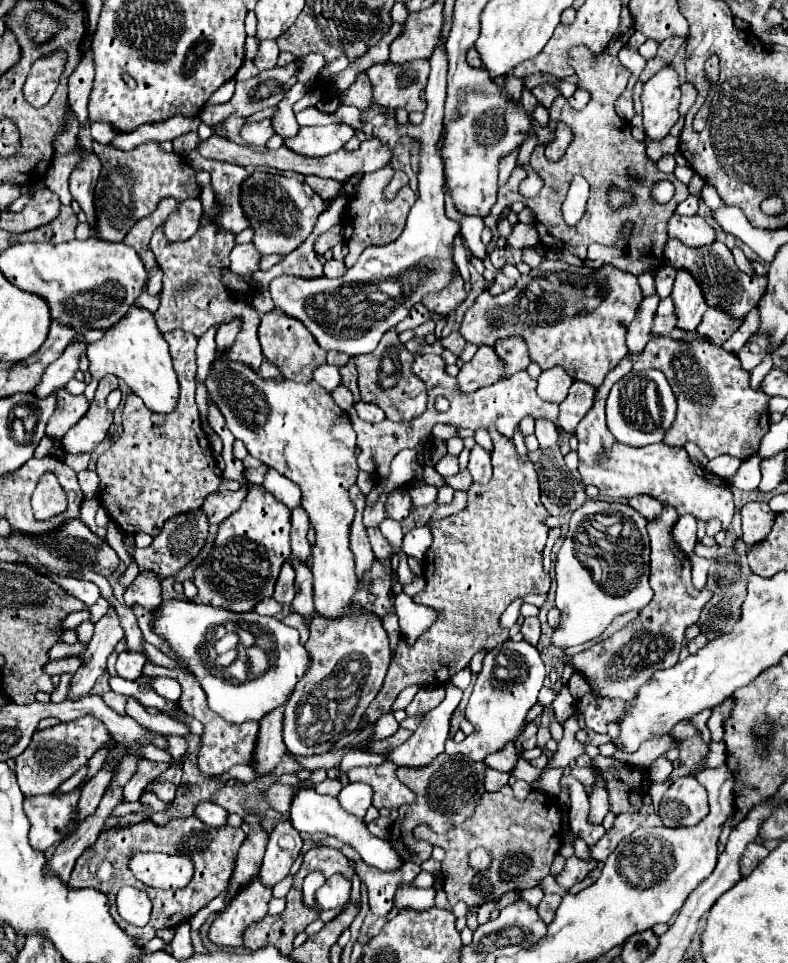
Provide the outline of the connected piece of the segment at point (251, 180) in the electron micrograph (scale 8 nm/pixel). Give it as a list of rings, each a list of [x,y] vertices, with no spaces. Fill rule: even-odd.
[[[254,171],[240,187],[240,205],[244,209],[250,227],[254,229],[254,247],[260,255],[278,253],[288,255],[300,247],[312,233],[318,215],[326,209],[326,201],[320,195],[308,197],[302,189],[302,181],[268,171]]]

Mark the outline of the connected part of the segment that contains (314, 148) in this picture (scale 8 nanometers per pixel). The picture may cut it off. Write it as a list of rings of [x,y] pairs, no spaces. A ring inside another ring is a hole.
[[[326,125],[326,127],[302,127],[298,131],[298,135],[294,139],[290,139],[290,143],[284,141],[286,147],[298,151],[300,155],[310,155],[310,157],[324,157],[324,155],[330,155],[338,149],[342,149],[350,139],[354,137],[354,127],[350,125]]]

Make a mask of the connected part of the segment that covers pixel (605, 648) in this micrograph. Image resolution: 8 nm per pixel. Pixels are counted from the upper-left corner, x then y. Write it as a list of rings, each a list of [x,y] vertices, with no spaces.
[[[670,505],[662,509],[662,513],[648,523],[648,535],[652,545],[650,555],[650,587],[654,589],[652,601],[640,611],[638,619],[628,623],[620,633],[604,643],[596,643],[592,649],[586,649],[574,657],[564,657],[564,661],[572,661],[574,667],[592,679],[592,687],[600,691],[602,697],[632,701],[638,695],[638,689],[648,683],[656,671],[674,667],[678,663],[680,647],[684,641],[684,631],[694,625],[700,617],[702,607],[710,599],[712,591],[698,591],[692,585],[690,577],[690,557],[682,553],[682,549],[672,539],[674,523],[678,521],[678,511]]]

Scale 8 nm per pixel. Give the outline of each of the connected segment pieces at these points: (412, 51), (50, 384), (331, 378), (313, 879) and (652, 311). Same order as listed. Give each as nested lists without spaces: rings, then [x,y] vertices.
[[[436,1],[434,7],[418,13],[410,13],[404,31],[392,41],[390,61],[406,63],[412,59],[428,59],[434,43],[440,37],[442,29],[442,1]]]
[[[84,341],[70,343],[70,347],[66,347],[66,351],[54,363],[50,363],[46,375],[42,375],[42,383],[34,387],[34,393],[38,397],[46,397],[52,391],[62,389],[78,371],[78,363],[82,355],[86,355],[86,343]]]
[[[320,365],[318,371],[314,371],[314,381],[318,385],[322,385],[326,391],[332,391],[342,379],[340,379],[338,367],[334,367],[334,365]]]
[[[314,871],[310,873],[306,879],[304,879],[304,903],[306,905],[312,905],[312,907],[318,907],[316,901],[314,901],[314,893],[324,885],[326,877],[320,873],[320,871]]]
[[[654,293],[650,297],[644,297],[634,321],[628,327],[628,337],[626,337],[626,345],[630,349],[628,355],[640,355],[646,347],[646,343],[652,339],[652,323],[654,323],[654,315],[656,315],[656,307],[660,303],[660,297]]]

